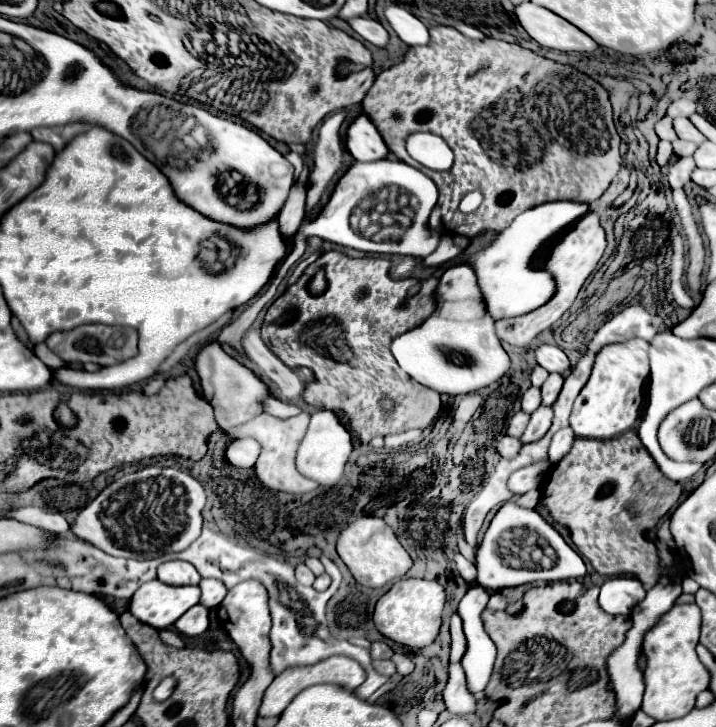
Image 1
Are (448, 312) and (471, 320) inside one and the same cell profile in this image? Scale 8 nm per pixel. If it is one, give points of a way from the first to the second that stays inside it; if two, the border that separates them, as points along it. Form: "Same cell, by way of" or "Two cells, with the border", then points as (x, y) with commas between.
Same cell, by way of (461, 312)

